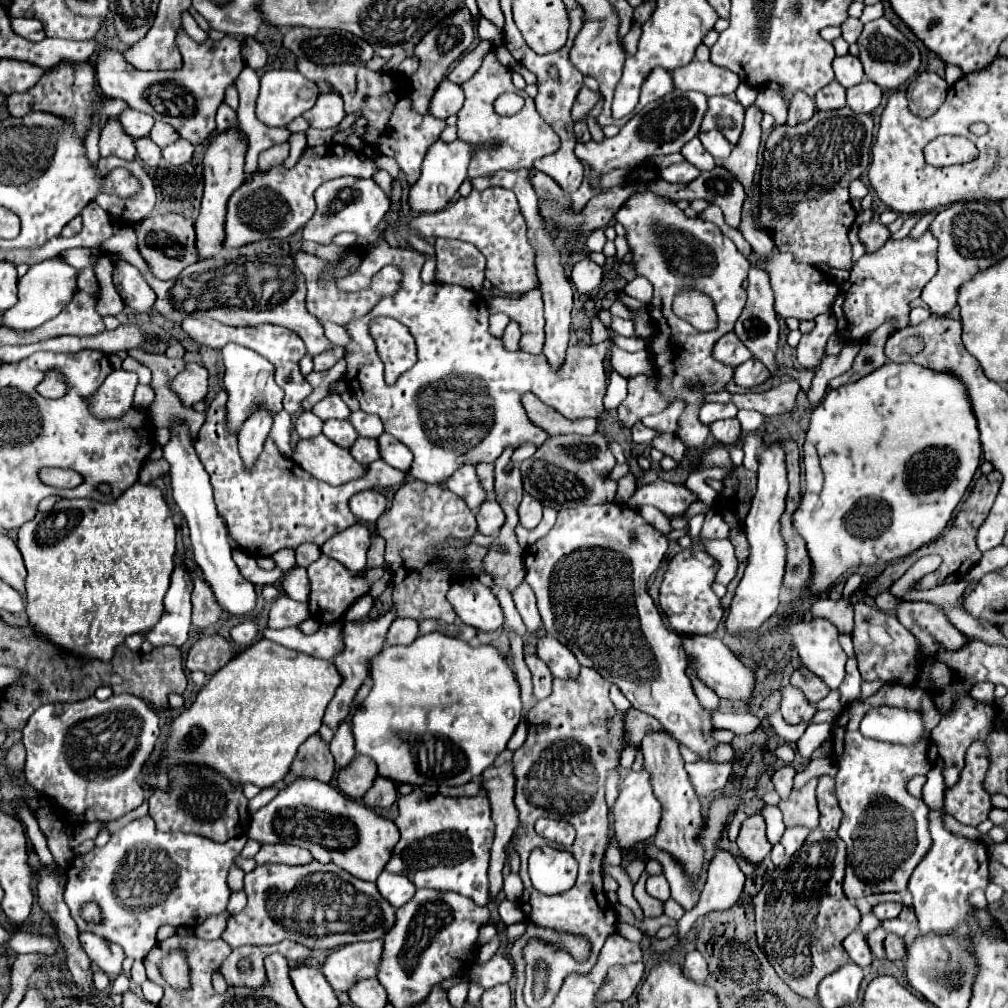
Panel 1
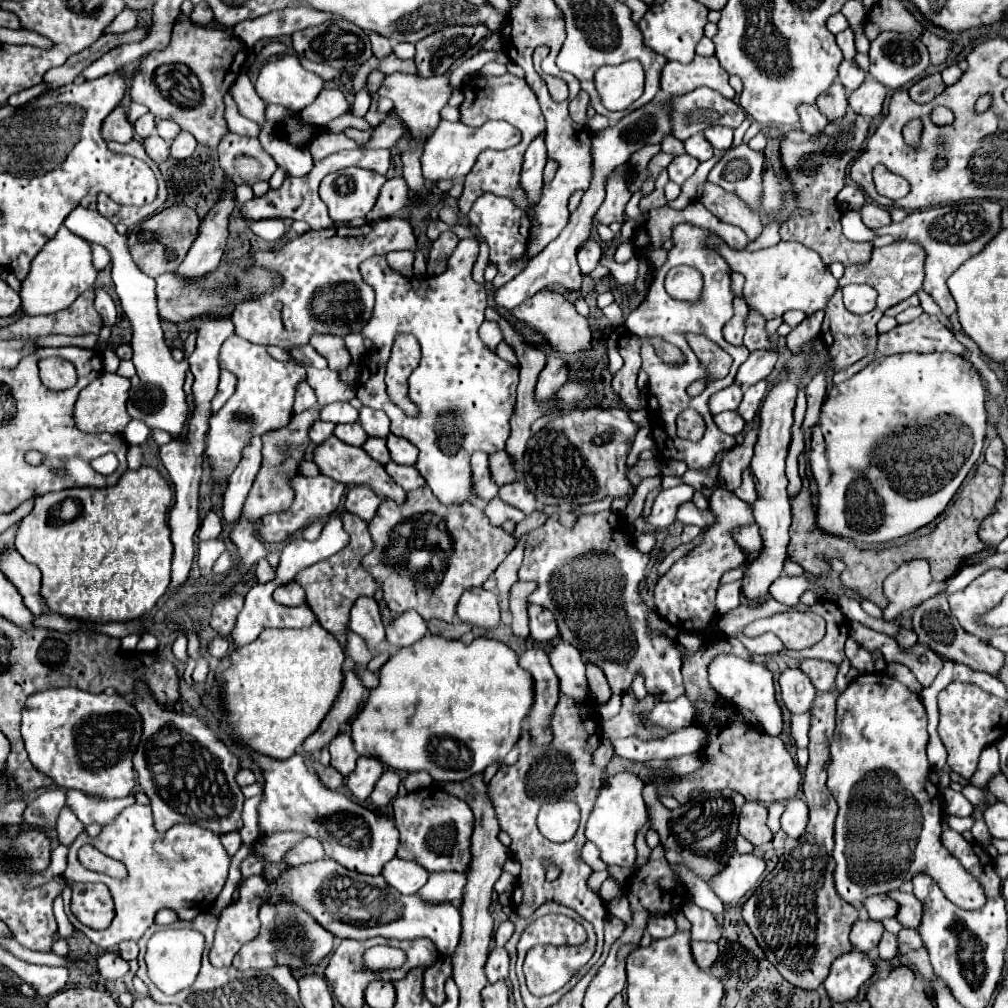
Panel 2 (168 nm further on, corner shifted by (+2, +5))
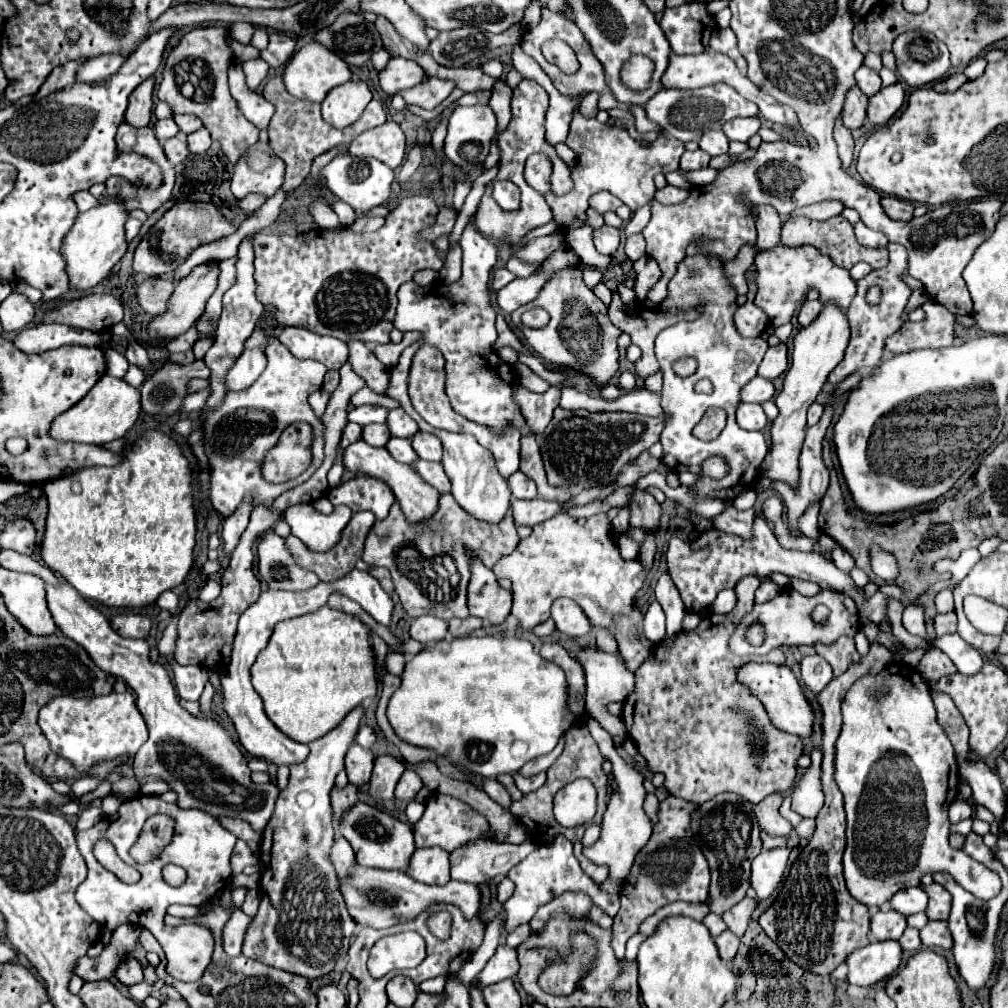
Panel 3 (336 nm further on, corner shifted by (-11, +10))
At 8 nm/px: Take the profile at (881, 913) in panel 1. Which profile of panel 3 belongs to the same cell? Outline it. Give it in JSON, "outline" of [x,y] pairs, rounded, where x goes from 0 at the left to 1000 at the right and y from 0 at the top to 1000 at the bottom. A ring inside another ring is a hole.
{"outline":[[[913,879],[909,881],[903,881],[903,883],[895,883],[891,885],[885,893],[883,893],[883,899],[897,907],[897,909],[903,909],[903,907],[909,907],[909,905],[917,905],[919,903],[919,885],[915,885]]]}

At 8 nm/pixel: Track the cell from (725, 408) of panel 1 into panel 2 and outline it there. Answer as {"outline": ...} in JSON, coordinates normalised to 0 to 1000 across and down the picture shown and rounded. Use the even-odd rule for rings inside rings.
{"outline":[[[729,380],[727,384],[717,386],[717,388],[713,388],[705,394],[705,398],[703,398],[705,410],[711,412],[711,410],[717,410],[717,408],[729,408],[733,404],[735,396],[737,396],[737,384]]]}

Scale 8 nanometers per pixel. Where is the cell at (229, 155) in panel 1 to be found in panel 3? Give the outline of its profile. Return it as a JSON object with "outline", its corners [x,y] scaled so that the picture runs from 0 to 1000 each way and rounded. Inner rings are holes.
{"outline":[[[206,258],[198,264],[194,264],[185,276],[181,276],[175,282],[173,294],[169,296],[169,310],[163,310],[161,313],[155,313],[149,319],[149,331],[153,335],[173,335],[173,333],[179,333],[181,329],[185,329],[188,323],[192,323],[192,319],[196,317],[196,313],[200,312],[200,308],[204,304],[204,298],[210,294],[210,290],[216,284],[216,272],[218,272],[216,258]]]}

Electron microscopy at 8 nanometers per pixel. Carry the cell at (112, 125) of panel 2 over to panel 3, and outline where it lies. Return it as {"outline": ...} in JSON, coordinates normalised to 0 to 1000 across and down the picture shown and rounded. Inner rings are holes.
{"outline":[[[153,77],[143,79],[131,93],[125,109],[125,123],[131,123],[133,127],[145,127],[151,117],[151,87]]]}

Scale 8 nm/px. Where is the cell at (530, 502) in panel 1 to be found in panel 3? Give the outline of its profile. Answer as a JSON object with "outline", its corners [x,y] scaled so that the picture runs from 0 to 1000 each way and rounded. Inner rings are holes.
{"outline":[[[510,468],[504,476],[504,482],[506,482],[506,488],[510,494],[518,494],[518,496],[534,494],[532,480],[526,474],[522,474],[518,468]]]}

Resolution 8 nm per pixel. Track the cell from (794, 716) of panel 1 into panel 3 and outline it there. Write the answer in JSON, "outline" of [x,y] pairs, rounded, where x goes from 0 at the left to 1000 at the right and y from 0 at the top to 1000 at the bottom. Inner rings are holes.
{"outline":[[[812,649],[800,651],[794,657],[796,663],[796,677],[800,683],[804,683],[808,688],[813,688],[815,683],[825,675],[825,663],[815,655]]]}

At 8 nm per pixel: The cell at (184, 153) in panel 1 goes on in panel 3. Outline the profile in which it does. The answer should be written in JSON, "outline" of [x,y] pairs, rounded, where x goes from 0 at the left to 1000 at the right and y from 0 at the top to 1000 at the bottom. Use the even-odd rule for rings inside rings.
{"outline":[[[198,127],[190,133],[187,133],[187,149],[190,153],[202,153],[210,143],[210,137],[208,137],[208,131],[204,127]]]}

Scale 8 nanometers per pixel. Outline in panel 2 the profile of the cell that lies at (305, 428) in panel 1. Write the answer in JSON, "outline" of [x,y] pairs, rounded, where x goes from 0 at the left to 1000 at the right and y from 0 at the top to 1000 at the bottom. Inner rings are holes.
{"outline":[[[316,416],[316,418],[311,420],[311,424],[307,428],[307,434],[309,434],[309,438],[313,441],[318,441],[318,438],[322,438],[322,436],[326,436],[330,432],[330,426],[332,426],[330,420],[322,420],[322,418]]]}

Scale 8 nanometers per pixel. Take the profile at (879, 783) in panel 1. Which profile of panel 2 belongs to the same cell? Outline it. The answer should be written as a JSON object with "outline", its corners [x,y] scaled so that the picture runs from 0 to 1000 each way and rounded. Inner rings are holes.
{"outline":[[[862,668],[862,670],[852,670],[830,693],[830,721],[826,725],[826,735],[822,739],[824,745],[824,757],[822,757],[822,773],[820,773],[820,781],[824,785],[824,789],[830,793],[832,799],[832,809],[828,814],[828,844],[826,844],[826,852],[828,852],[828,864],[826,864],[826,872],[828,872],[828,882],[834,888],[834,892],[838,892],[844,898],[852,898],[856,896],[860,890],[864,888],[872,888],[872,886],[884,886],[888,882],[892,882],[898,874],[904,874],[910,866],[918,866],[922,870],[926,870],[928,874],[932,874],[932,880],[936,882],[938,890],[941,894],[945,894],[947,898],[951,898],[953,902],[973,902],[979,894],[977,884],[973,882],[973,876],[957,866],[957,862],[953,862],[953,856],[932,836],[934,834],[934,818],[932,818],[932,811],[936,809],[934,803],[934,793],[932,793],[932,781],[928,777],[922,775],[922,767],[926,765],[922,755],[920,755],[920,737],[922,737],[922,727],[920,727],[920,707],[918,701],[914,697],[914,691],[906,686],[902,686],[898,680],[894,680],[888,672],[882,672],[880,668]]]}

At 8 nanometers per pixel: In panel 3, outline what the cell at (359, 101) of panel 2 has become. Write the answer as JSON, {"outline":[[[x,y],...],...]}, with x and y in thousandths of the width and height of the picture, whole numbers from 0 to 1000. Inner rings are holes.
{"outline":[[[380,46],[375,52],[369,54],[368,60],[373,70],[378,71],[383,66],[387,58],[388,54]]]}

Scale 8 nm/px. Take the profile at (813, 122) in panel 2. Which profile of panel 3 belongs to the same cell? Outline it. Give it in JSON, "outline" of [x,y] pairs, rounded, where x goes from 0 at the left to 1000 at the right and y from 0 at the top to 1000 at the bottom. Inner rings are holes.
{"outline":[[[829,117],[827,121],[827,139],[831,143],[831,153],[835,159],[835,165],[841,167],[845,161],[845,149],[847,149],[847,137],[845,131],[835,123],[833,117]]]}

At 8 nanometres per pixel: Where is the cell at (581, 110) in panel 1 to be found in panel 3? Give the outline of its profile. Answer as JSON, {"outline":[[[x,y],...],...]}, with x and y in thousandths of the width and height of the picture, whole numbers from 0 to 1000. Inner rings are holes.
{"outline":[[[585,91],[577,97],[575,101],[575,111],[581,115],[581,117],[589,117],[593,113],[593,97],[595,93],[593,91]]]}

